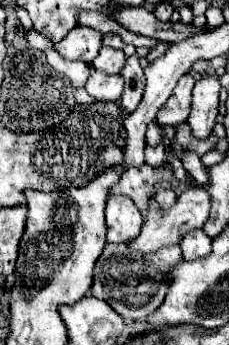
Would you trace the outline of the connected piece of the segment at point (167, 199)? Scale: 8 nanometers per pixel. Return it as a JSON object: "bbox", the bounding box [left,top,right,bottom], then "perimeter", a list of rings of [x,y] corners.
{"bbox":[154,189,176,207],"perimeter":[[[160,189],[154,199],[158,201],[160,207],[172,207],[176,203],[176,193],[172,189]]]}

